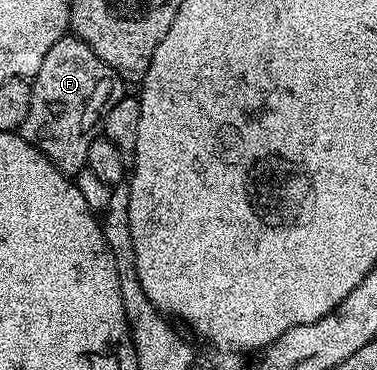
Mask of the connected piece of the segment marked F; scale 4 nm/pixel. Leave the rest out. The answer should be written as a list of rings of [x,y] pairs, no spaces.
[[[67,34],[48,50],[44,66],[32,77],[30,89],[32,106],[22,123],[21,136],[36,145],[64,175],[76,177],[86,168],[88,146],[100,135],[102,117],[127,95],[127,85],[79,36]]]

